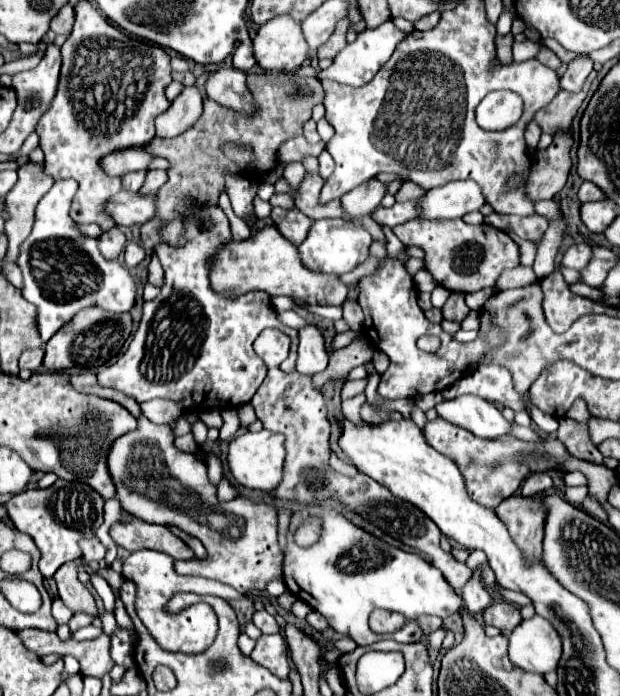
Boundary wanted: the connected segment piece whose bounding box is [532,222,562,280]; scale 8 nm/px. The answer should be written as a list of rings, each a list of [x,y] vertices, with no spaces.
[[[556,222],[556,224],[550,224],[544,238],[536,246],[536,262],[532,268],[538,276],[538,280],[542,280],[544,276],[548,276],[556,270],[556,256],[558,256],[560,248],[562,248],[562,236],[560,236],[560,226]]]

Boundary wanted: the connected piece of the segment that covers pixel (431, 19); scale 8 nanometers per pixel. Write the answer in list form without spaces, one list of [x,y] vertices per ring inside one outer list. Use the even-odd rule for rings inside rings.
[[[432,12],[432,14],[416,20],[416,22],[414,22],[414,28],[416,28],[416,30],[432,30],[432,28],[438,24],[438,20],[440,20],[440,14],[438,14],[438,12]]]

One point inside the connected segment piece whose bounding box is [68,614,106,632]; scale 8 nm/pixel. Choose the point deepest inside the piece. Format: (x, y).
(78, 620)

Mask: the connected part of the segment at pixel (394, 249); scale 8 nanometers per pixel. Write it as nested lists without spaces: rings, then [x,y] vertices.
[[[382,228],[382,230],[384,230],[384,236],[386,236],[386,250],[388,250],[388,254],[400,258],[400,254],[404,250],[402,242],[396,238],[396,234],[392,232],[392,228]]]

